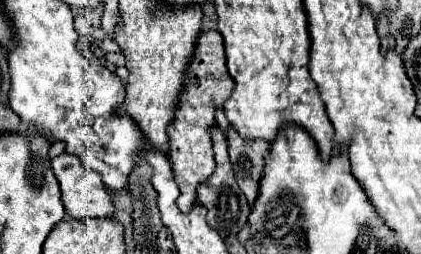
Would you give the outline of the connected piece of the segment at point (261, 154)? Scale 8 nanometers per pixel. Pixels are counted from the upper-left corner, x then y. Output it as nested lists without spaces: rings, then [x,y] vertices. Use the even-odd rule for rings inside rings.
[[[236,130],[228,132],[228,154],[240,190],[246,194],[248,204],[254,206],[264,174],[264,160],[270,154],[268,142],[244,142]]]

